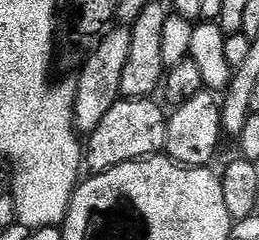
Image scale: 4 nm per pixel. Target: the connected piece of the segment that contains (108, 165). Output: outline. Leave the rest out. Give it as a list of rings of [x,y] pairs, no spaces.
[[[153,98],[122,99],[112,109],[108,109],[104,121],[100,121],[100,125],[89,132],[87,139],[90,140],[84,143],[84,163],[93,174],[99,175],[108,169],[116,169],[116,165],[148,159],[151,155],[165,152],[168,115],[154,102]]]

